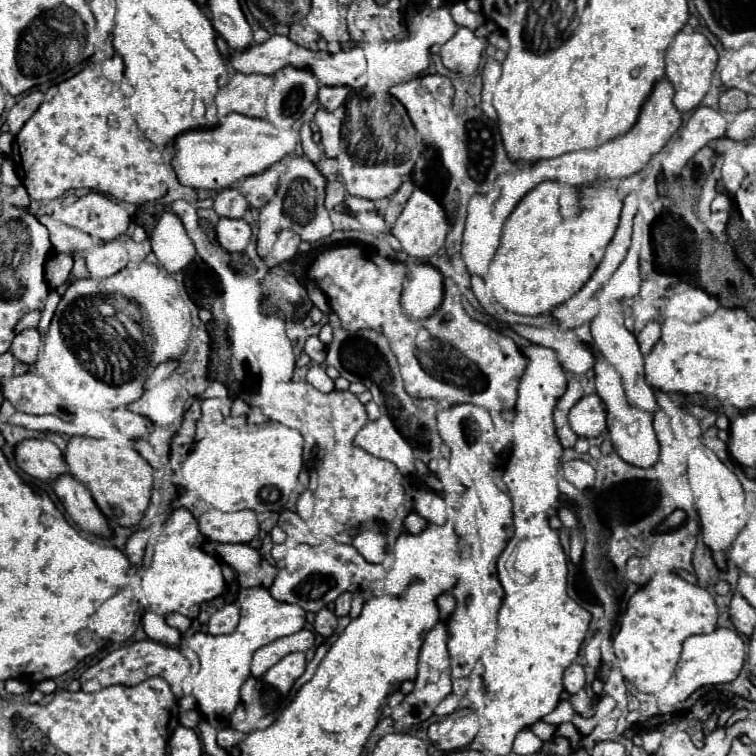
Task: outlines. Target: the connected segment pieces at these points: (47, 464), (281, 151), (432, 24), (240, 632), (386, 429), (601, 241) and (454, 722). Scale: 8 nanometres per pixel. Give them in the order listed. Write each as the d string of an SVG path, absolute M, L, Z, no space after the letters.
M22 439L14 445L12 455L20 471L36 479L52 479L64 471L60 449L46 439Z
M228 113L222 123L206 131L188 131L174 143L178 179L190 187L224 189L250 175L260 175L274 163L280 163L294 153L298 139L294 129L280 129L266 119L248 117L242 113Z
M438 7L438 9L432 9L430 13L426 13L424 17L420 17L420 21L416 23L416 31L410 37L406 37L402 41L366 43L362 47L364 47L370 69L374 69L382 79L388 79L390 85L394 85L394 83L412 79L414 75L422 73L430 63L430 45L434 45L434 43L444 45L456 31L458 31L458 25L454 23L450 9Z
M264 587L242 591L238 605L242 609L242 617L234 633L218 637L212 637L210 633L196 633L188 639L188 645L198 653L202 663L202 669L194 679L194 695L198 699L200 709L208 715L230 717L238 703L240 687L250 677L248 665L252 653L274 639L298 633L306 621L306 613L298 605L274 601Z
M388 415L368 421L356 433L353 444L374 457L396 463L404 475L414 475L414 451L396 431Z
M560 181L538 183L504 223L502 245L490 265L488 283L492 283L498 303L508 311L542 315L570 299L590 279L616 233L622 211L620 189L600 181L576 185L574 215L570 219L560 213L562 191L564 185Z
M460 707L452 715L432 723L428 735L442 751L462 749L476 739L480 731L480 717L472 707Z

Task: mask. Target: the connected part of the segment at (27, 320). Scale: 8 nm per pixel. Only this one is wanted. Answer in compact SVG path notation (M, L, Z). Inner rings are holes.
M32 311L32 313L24 315L24 317L18 321L18 325L14 327L14 333L18 335L18 333L30 329L30 327L38 327L38 321L40 321L40 311Z

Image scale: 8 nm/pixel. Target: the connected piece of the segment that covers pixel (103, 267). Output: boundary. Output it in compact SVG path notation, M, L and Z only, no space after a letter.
M114 239L114 241L98 243L94 249L86 251L86 261L88 261L90 275L102 279L122 271L128 265L130 255L124 249L124 245L118 239Z

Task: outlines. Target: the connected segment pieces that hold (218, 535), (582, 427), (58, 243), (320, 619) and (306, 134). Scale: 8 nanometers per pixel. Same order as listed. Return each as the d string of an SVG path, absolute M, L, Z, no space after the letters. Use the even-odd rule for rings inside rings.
M210 509L200 517L198 525L206 539L220 543L250 543L260 533L256 513L248 509L240 509L234 513Z
M584 395L568 413L570 427L576 435L594 437L600 435L606 427L606 411L598 395Z
M40 215L38 221L48 229L50 241L58 251L78 253L78 251L86 251L86 249L90 249L94 245L92 237L84 235L82 231L76 231L74 227L68 227L66 223L54 221L50 215Z
M328 609L318 611L316 621L314 621L314 631L320 637L328 639L328 637L332 637L336 633L336 629L338 629L338 617L332 611L328 611Z
M304 121L302 129L300 129L300 137L302 137L302 149L304 149L304 155L310 163L318 163L320 157L322 157L322 151L320 151L320 145L312 141L312 131L310 131L310 123Z

